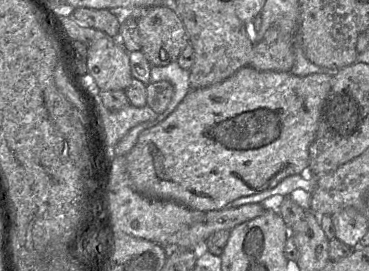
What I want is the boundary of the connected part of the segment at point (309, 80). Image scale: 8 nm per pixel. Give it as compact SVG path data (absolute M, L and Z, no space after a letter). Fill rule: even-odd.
M245 66L236 71L226 80L197 90L190 90L176 109L158 125L144 130L136 144L125 155L126 168L132 188L139 194L160 200L170 200L197 211L220 210L232 201L254 195L277 186L288 176L300 174L307 176L309 170L309 148L319 127L322 108L331 90L332 73L314 73L307 76L297 76L292 72L258 71L251 66Z

